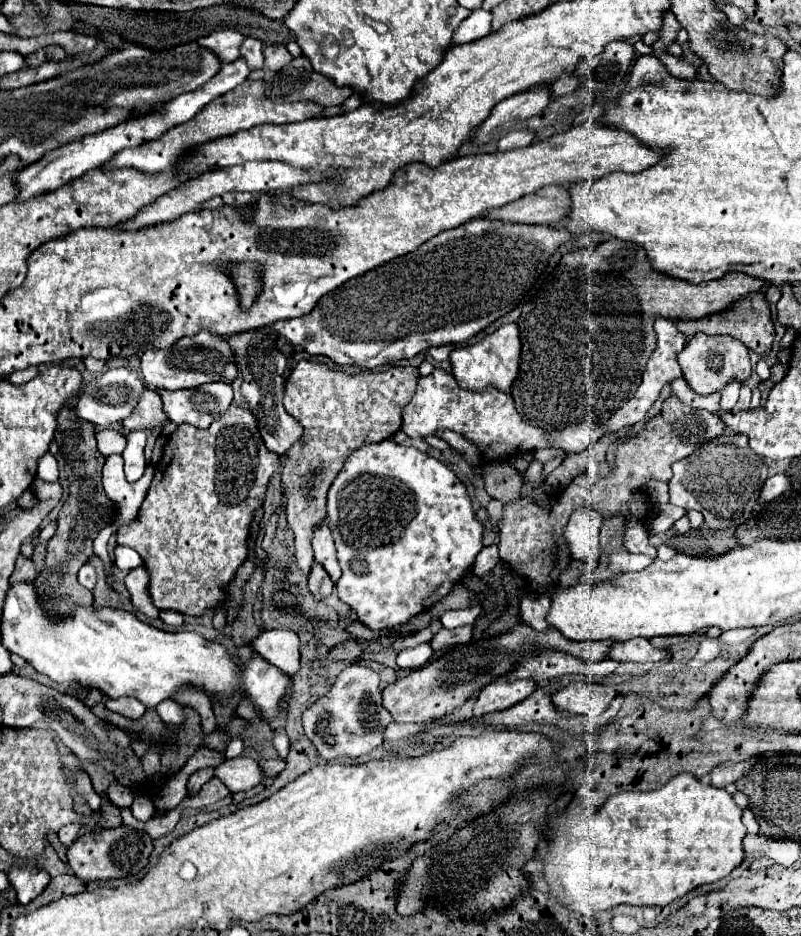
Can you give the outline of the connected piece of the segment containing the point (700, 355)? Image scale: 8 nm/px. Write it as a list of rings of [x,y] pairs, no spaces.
[[[704,333],[694,335],[692,341],[678,353],[678,363],[682,367],[684,379],[698,395],[720,393],[730,381],[742,383],[752,375],[748,349],[728,335],[704,335]]]

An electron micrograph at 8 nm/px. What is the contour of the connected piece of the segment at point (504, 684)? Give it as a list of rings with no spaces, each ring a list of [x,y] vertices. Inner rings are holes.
[[[498,679],[480,691],[474,705],[474,717],[510,709],[512,705],[526,699],[534,689],[536,689],[536,683],[532,679],[516,679],[512,683]]]

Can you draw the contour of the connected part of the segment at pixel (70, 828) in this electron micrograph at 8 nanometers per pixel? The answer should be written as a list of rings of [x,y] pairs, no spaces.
[[[71,823],[62,827],[58,832],[58,837],[62,844],[70,846],[78,837],[78,831],[81,825],[79,823]]]

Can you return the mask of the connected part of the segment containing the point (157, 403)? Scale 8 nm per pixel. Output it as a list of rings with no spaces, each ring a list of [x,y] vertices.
[[[154,389],[142,391],[142,397],[138,399],[134,413],[130,413],[130,417],[126,417],[126,421],[122,421],[126,431],[134,431],[138,427],[154,429],[156,425],[164,427],[164,423],[166,423],[166,419],[162,413],[162,401]]]

